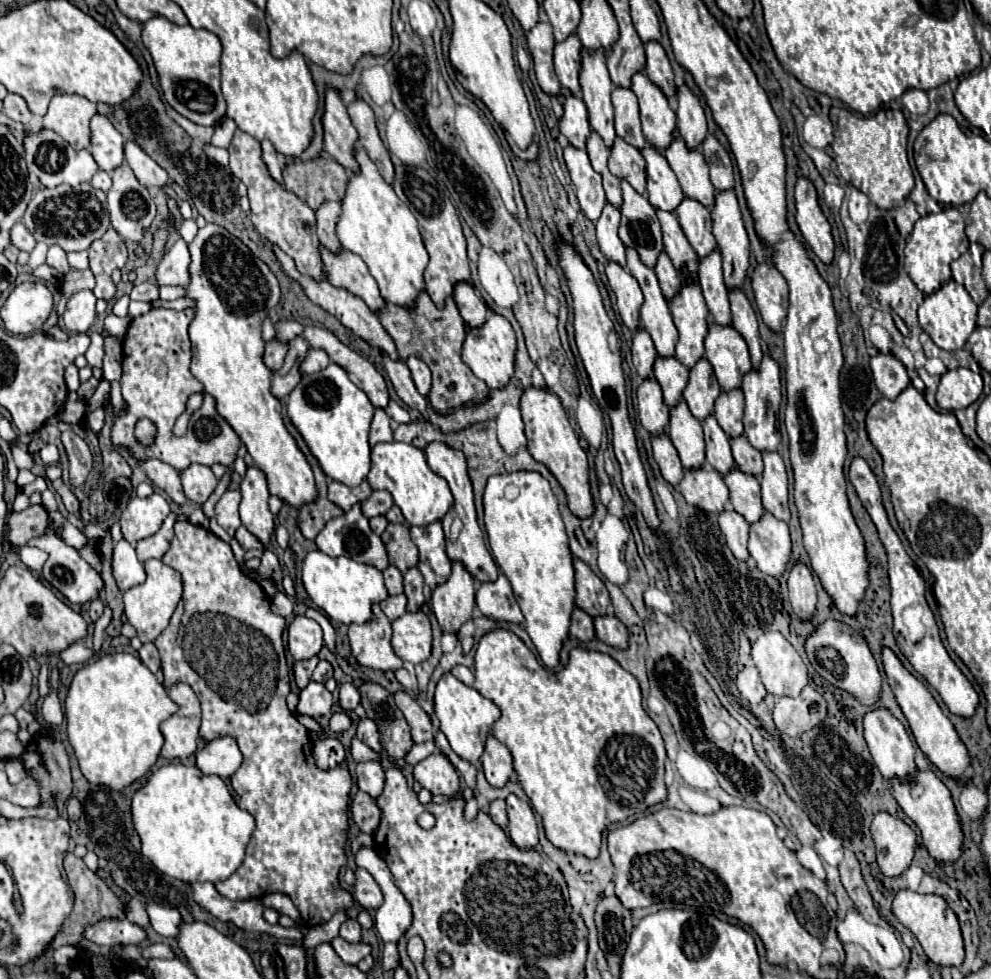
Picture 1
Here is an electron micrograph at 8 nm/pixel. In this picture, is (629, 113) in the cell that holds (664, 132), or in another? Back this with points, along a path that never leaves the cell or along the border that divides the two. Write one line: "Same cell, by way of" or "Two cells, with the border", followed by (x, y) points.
Two cells, with the border (631, 88), (634, 95), (638, 98), (641, 126), (644, 137), (649, 144)

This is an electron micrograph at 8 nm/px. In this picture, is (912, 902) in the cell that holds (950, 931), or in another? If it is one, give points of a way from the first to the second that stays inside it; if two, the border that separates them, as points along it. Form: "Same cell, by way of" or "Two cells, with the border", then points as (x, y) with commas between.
Same cell, by way of (933, 917)

